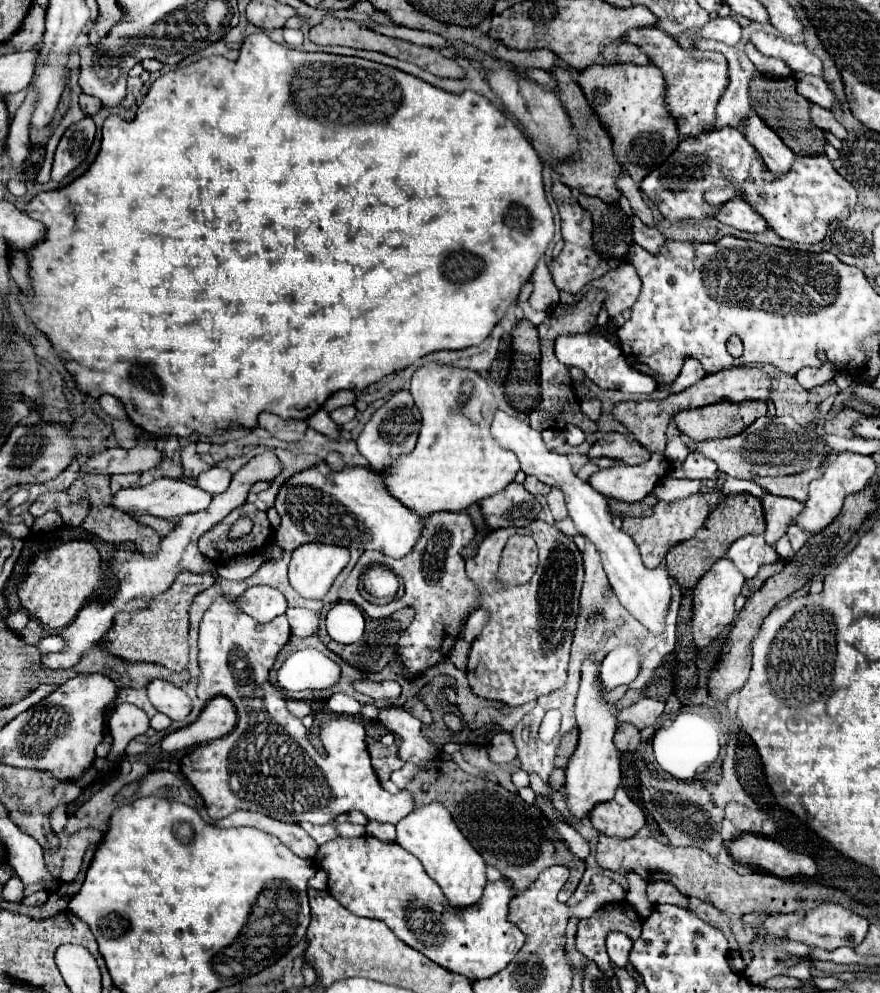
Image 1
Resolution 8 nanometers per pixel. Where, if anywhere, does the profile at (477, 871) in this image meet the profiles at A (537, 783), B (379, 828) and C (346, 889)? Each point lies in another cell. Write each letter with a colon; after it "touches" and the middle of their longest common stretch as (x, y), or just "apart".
A: apart
B: touches (395, 832)
C: touches (435, 881)

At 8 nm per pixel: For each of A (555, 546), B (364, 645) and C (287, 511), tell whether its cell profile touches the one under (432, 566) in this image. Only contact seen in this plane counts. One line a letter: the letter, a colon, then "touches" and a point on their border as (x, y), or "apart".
A: touches (473, 583)
B: touches (406, 627)
C: touches (406, 553)

